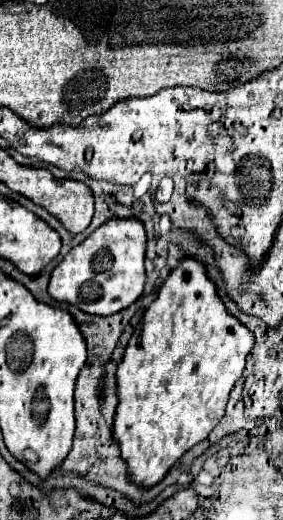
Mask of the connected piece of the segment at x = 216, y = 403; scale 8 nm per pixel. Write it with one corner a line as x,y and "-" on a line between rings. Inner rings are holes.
185,258
179,262
179,266
167,276
167,280
161,284
159,292
157,292
157,298
151,302
151,306
145,310
139,326
135,328
127,348
125,348
125,356
121,360
121,364
117,366
117,398
119,398
119,404
117,404
117,410
115,410
115,420
113,420
113,426
111,426
111,434
113,434
113,440
119,444
119,450
121,450
121,458
127,462
127,478
137,484
139,488
153,488
155,484
159,484
167,472
175,466
175,462
189,450
193,448
195,444
199,444
201,440
205,440
209,436
209,432
213,430
213,426
219,424
219,420
223,418
225,414
225,404
227,404
227,398
229,398
229,392
235,384
235,380
241,376
243,368
245,368
245,358
249,354
249,350
253,348
255,340
253,340
253,334
237,320
233,318
225,304
221,302
221,298
217,296
217,290
215,290
215,284
207,278
205,274
205,266
201,262
197,262
195,258

